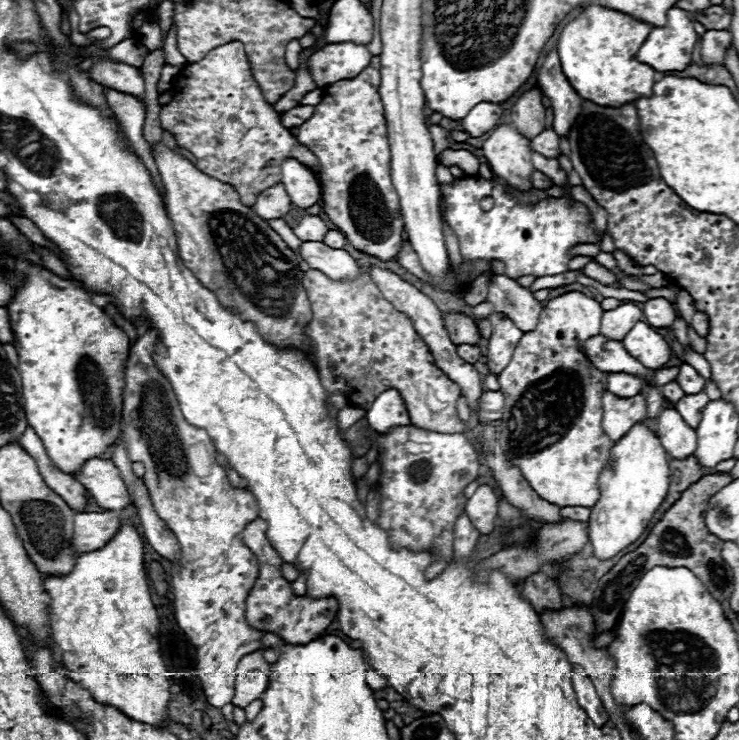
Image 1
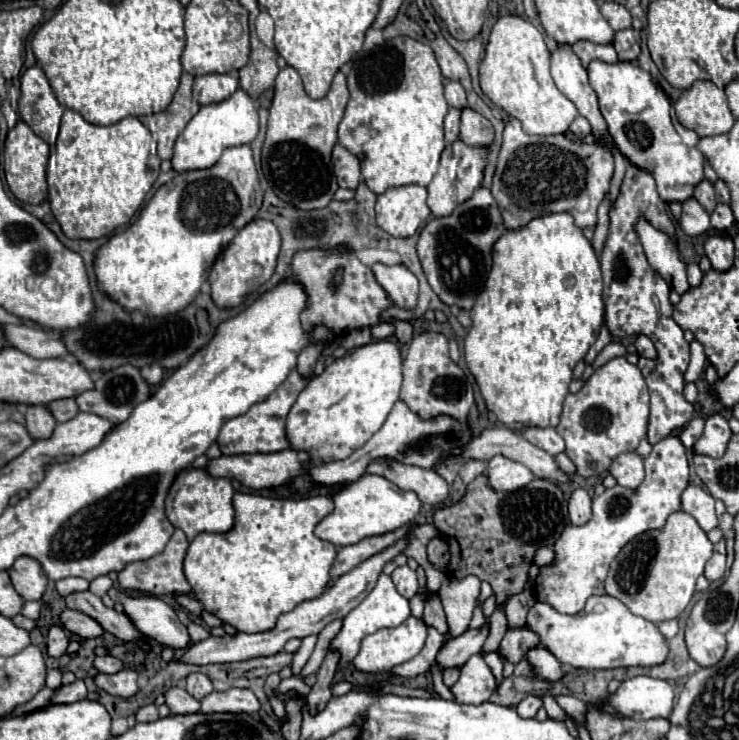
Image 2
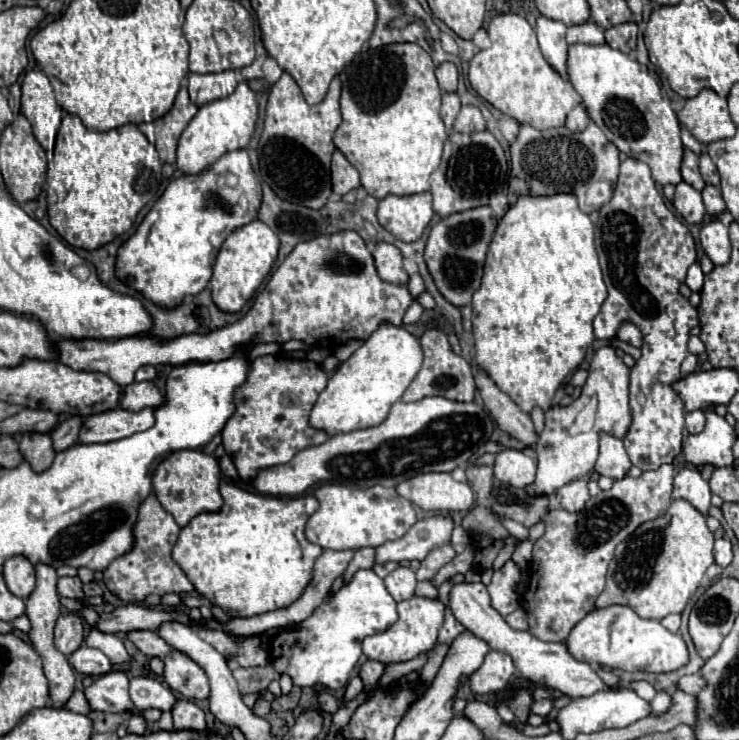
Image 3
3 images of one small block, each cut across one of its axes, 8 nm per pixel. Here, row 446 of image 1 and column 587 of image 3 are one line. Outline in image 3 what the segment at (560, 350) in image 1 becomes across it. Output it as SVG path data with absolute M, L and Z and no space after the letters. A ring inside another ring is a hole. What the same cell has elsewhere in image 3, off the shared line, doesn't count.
M662 464L658 470L644 472L638 478L622 478L616 480L608 492L600 492L596 498L590 498L580 512L566 512L566 510L550 510L544 518L544 536L534 542L534 560L536 568L530 572L530 580L526 592L522 594L522 608L528 612L530 628L528 632L544 642L564 642L570 630L582 620L592 608L600 592L604 590L604 578L608 564L614 556L616 546L628 538L640 524L660 518L666 514L668 506L672 504L672 478L676 470L674 464Z

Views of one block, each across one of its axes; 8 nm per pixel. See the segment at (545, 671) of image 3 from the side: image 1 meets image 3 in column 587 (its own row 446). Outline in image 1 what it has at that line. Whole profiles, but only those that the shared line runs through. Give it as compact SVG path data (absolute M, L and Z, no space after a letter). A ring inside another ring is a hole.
M674 408L662 410L656 418L656 436L664 450L676 460L684 460L696 450L696 432Z

